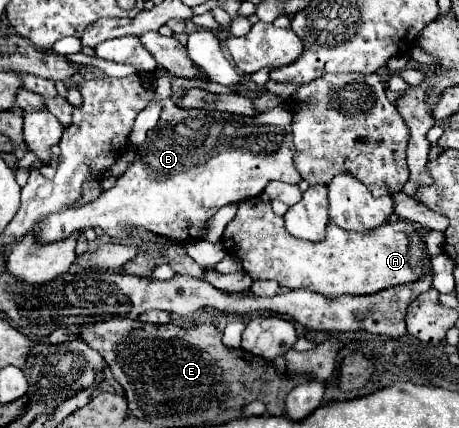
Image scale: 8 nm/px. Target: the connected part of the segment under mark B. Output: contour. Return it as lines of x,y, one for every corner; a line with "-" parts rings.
156,85
156,101
162,101
162,117
154,129
148,131
148,139
138,149
136,161
128,167
124,175
118,177
118,183
98,195
94,201
82,207
68,207
52,215
44,215
36,221
34,239
42,245
66,239
78,231
86,229
100,229
102,233
110,235
112,239
128,241
134,227
142,227
162,237
170,237
182,243
198,241
202,235
204,223
222,207
230,203
240,203
252,197
258,197
268,181
286,181
298,183
302,177
298,175
296,167
292,165
294,143
292,143
292,129
290,119
292,113
276,107
264,113
256,113
254,117
240,117
234,113
218,113
214,109
196,109
184,111
172,107
170,103
170,85
164,87

